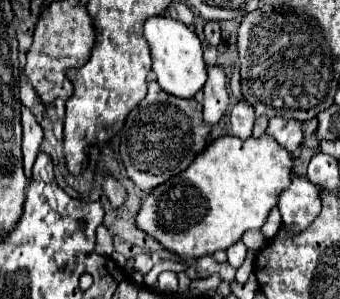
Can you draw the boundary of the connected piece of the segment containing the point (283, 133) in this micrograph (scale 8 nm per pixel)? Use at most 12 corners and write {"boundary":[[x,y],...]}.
{"boundary":[[271,118],[271,134],[289,152],[303,140],[301,122]]}

